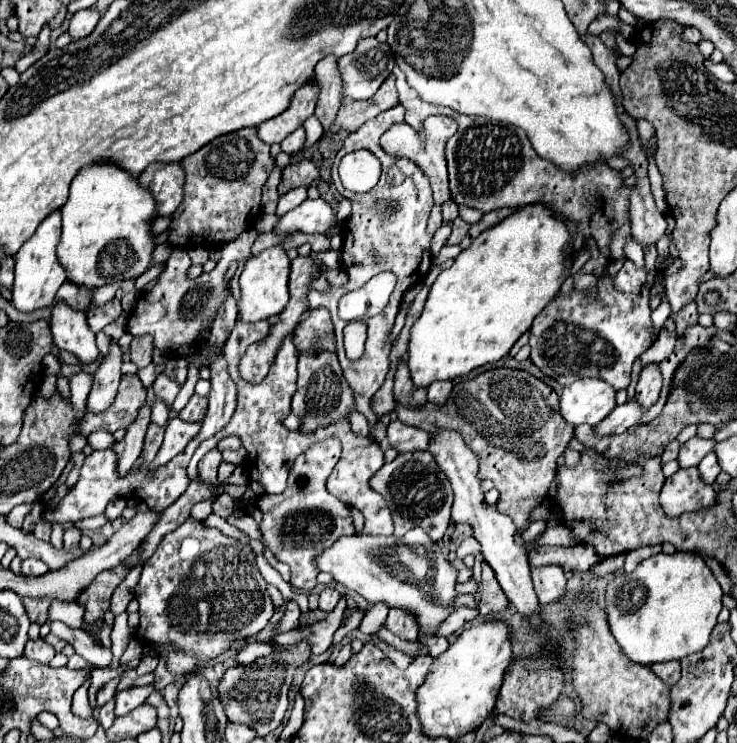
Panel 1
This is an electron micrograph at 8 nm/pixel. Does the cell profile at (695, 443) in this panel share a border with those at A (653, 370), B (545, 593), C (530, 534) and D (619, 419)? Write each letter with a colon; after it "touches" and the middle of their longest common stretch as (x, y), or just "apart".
A: apart
B: apart
C: apart
D: apart

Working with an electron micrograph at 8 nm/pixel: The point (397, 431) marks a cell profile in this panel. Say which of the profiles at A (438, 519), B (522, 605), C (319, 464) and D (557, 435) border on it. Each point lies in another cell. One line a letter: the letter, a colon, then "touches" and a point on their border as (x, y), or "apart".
A: touches (411, 451)
B: touches (429, 441)
C: apart
D: touches (414, 425)

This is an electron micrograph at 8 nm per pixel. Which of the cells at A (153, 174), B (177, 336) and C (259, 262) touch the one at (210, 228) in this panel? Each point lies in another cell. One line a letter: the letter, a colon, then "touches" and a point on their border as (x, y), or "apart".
A: touches (183, 187)
B: touches (237, 237)
C: apart

